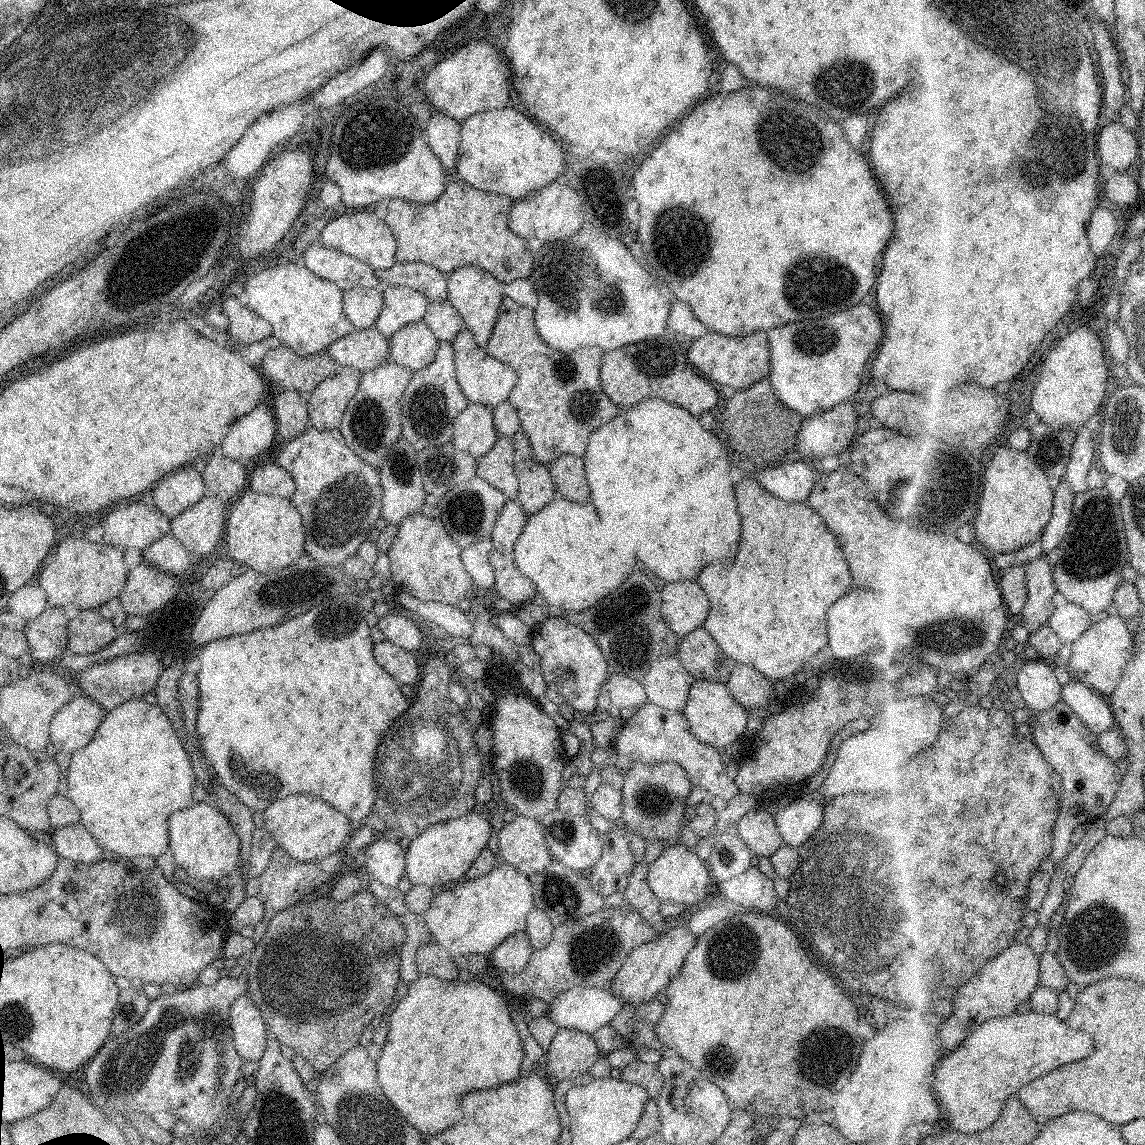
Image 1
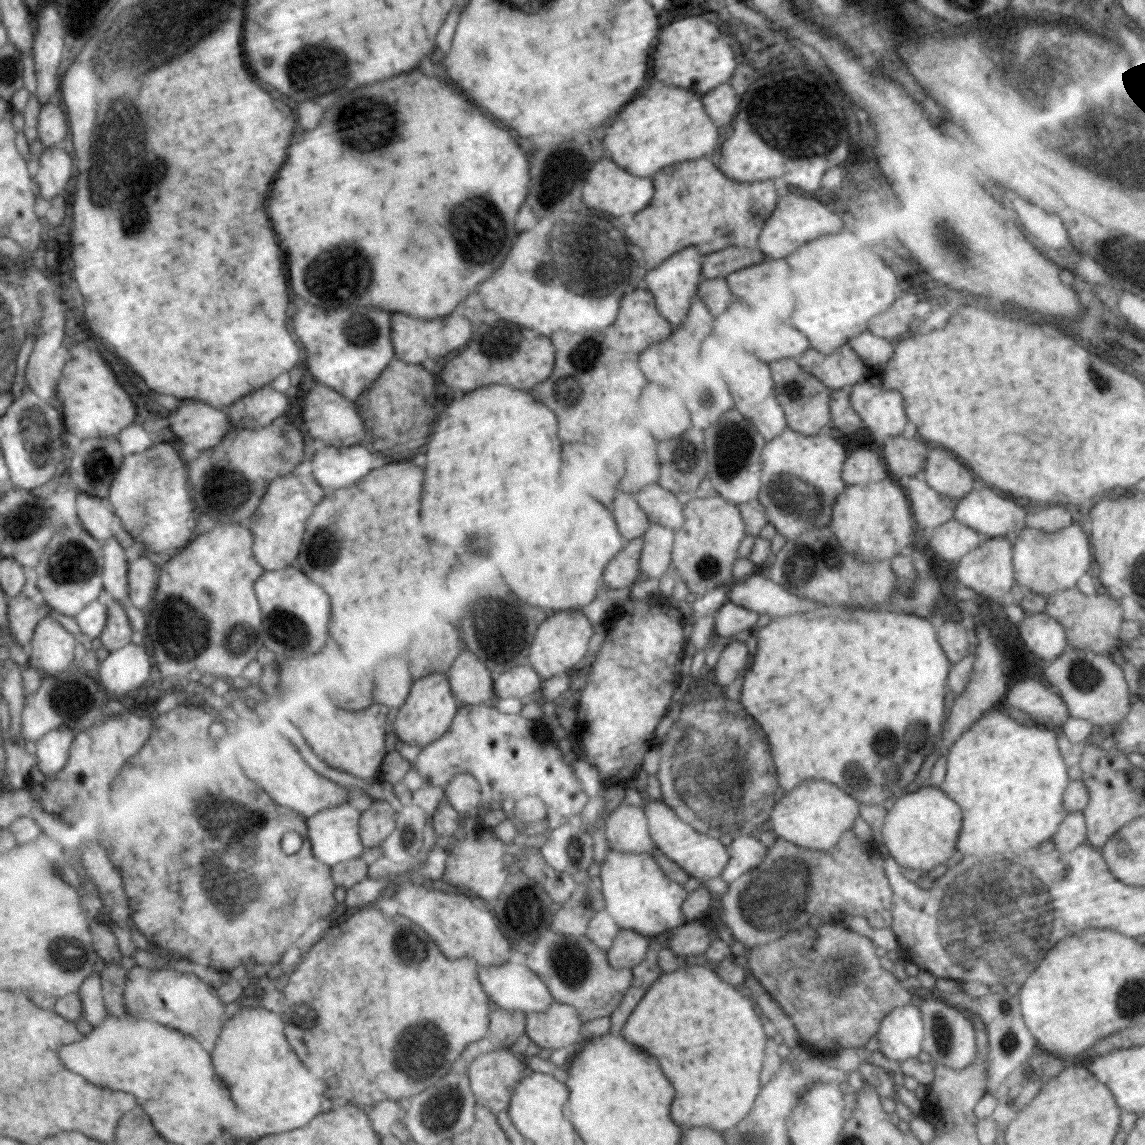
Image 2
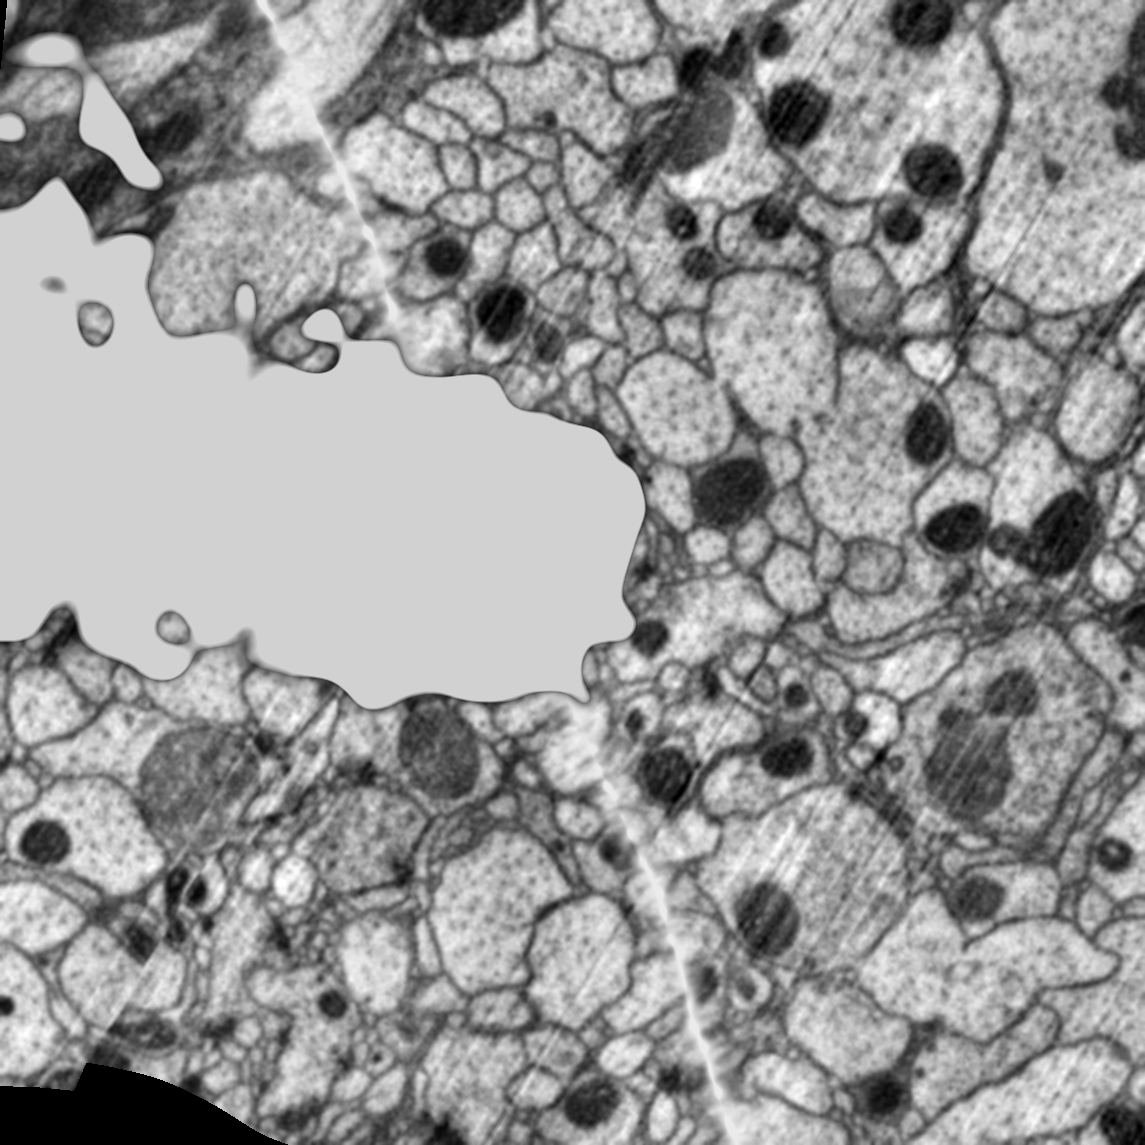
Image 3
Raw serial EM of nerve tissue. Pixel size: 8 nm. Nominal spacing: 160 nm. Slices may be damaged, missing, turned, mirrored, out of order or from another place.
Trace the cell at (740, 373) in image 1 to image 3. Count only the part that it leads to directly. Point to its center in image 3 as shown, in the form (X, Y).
(840, 225)

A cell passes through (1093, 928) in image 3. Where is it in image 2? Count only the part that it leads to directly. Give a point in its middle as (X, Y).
(94, 1011)

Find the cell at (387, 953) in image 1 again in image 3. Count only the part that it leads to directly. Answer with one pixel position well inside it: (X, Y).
(369, 834)

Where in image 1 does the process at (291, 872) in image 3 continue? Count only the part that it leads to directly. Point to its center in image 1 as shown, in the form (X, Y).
(251, 1039)

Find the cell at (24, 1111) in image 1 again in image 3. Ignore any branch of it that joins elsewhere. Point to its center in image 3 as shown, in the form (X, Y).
(31, 917)

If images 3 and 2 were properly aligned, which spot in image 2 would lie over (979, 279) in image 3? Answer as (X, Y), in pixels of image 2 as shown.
(287, 379)

